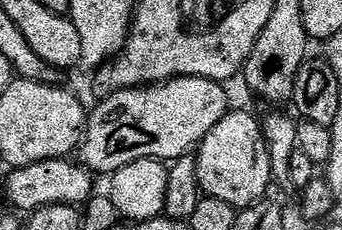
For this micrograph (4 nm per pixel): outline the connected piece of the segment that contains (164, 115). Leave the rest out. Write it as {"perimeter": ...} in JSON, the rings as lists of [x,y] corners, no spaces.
{"perimeter":[[[169,78],[166,82],[151,84],[145,88],[121,90],[105,95],[101,99],[102,103],[95,110],[89,111],[86,132],[80,147],[81,161],[95,175],[109,176],[124,168],[124,164],[132,164],[132,160],[177,160],[187,157],[191,151],[202,145],[208,132],[212,132],[212,128],[216,128],[216,124],[220,124],[220,120],[224,120],[231,109],[232,103],[226,95],[226,89],[223,83],[213,82],[210,78]]]}

